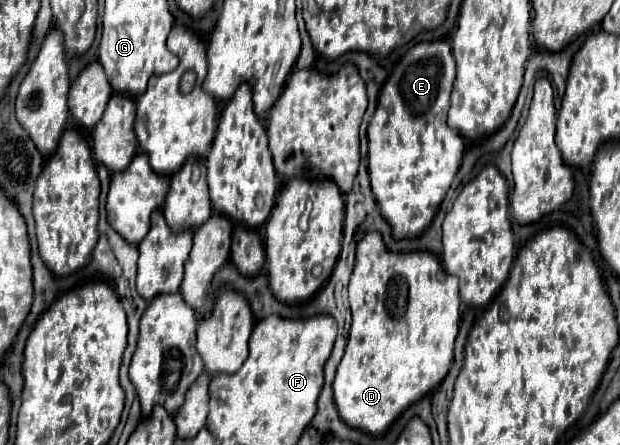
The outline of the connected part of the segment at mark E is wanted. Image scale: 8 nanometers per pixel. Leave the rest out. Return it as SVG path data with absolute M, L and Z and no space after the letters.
M447 40L419 42L415 44L395 66L393 74L385 82L379 94L379 104L367 130L369 138L369 178L371 190L375 194L377 206L383 210L383 218L393 228L395 238L413 238L419 236L433 220L439 210L441 200L445 198L465 152L465 140L459 130L451 130L447 124L449 96L455 80L455 60L451 54L451 44Z

